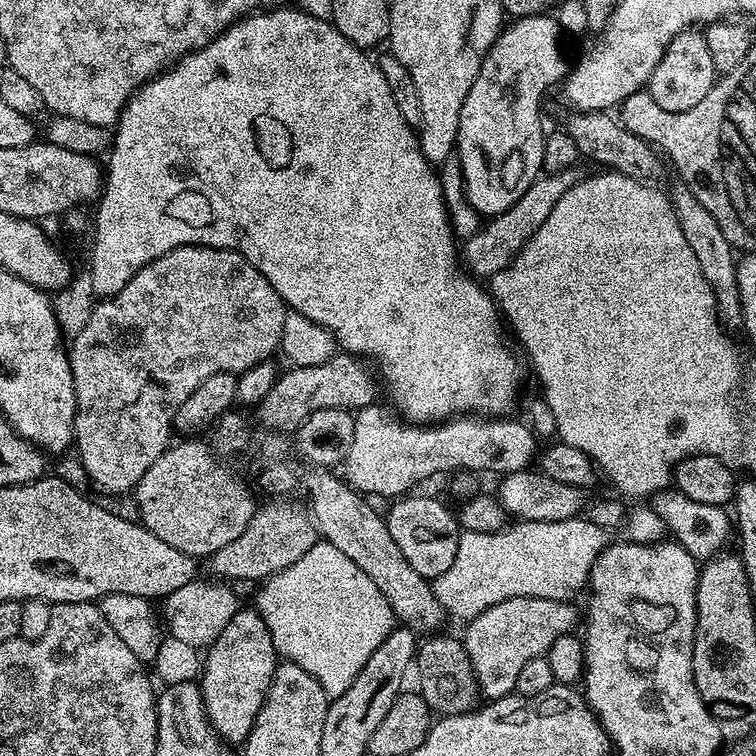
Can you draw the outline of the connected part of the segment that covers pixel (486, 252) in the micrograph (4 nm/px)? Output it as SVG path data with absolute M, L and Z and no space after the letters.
M573 166L537 176L530 190L526 190L526 194L522 194L522 198L518 198L518 202L514 202L510 210L491 217L483 226L477 227L476 233L467 237L462 244L462 260L467 271L476 278L490 278L495 272L500 272L511 264L515 256L524 249L526 242L534 238L542 222L550 218L550 210L554 210L558 198L562 198L566 190L573 188L582 179L582 172L578 169L579 167Z

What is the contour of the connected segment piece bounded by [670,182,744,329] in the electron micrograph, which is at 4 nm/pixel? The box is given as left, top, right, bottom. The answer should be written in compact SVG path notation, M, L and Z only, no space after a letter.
M677 183L677 188L670 192L670 199L672 209L676 211L678 226L682 226L682 234L686 234L686 243L689 244L690 250L694 250L694 258L698 258L698 266L702 266L702 274L706 274L706 282L710 282L712 293L716 296L717 314L729 329L739 329L743 325L744 315L736 277L737 253L726 234L722 234L722 226L714 222L710 210L706 210L706 206L702 206L702 202L694 198L694 194L684 183Z

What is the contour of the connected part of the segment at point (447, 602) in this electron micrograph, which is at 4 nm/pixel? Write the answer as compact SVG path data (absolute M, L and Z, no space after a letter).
M577 516L572 519L554 522L515 521L514 526L505 527L502 531L490 534L477 531L463 531L459 538L458 553L454 563L431 583L435 597L443 606L445 613L469 620L488 610L490 606L504 602L507 598L538 597L551 600L571 601L581 589L587 587L589 574L593 564L608 546L610 538L607 531L590 522L586 516Z

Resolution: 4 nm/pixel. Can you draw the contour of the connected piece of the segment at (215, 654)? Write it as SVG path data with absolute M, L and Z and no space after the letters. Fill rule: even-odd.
M237 607L236 613L226 622L222 634L206 649L206 655L202 660L202 675L199 677L198 685L204 696L205 713L212 724L212 728L222 741L232 746L243 745L247 740L250 730L260 713L260 707L264 705L264 699L268 693L268 687L272 676L276 672L278 657L276 647L270 638L270 630L266 622L260 617L255 607Z

